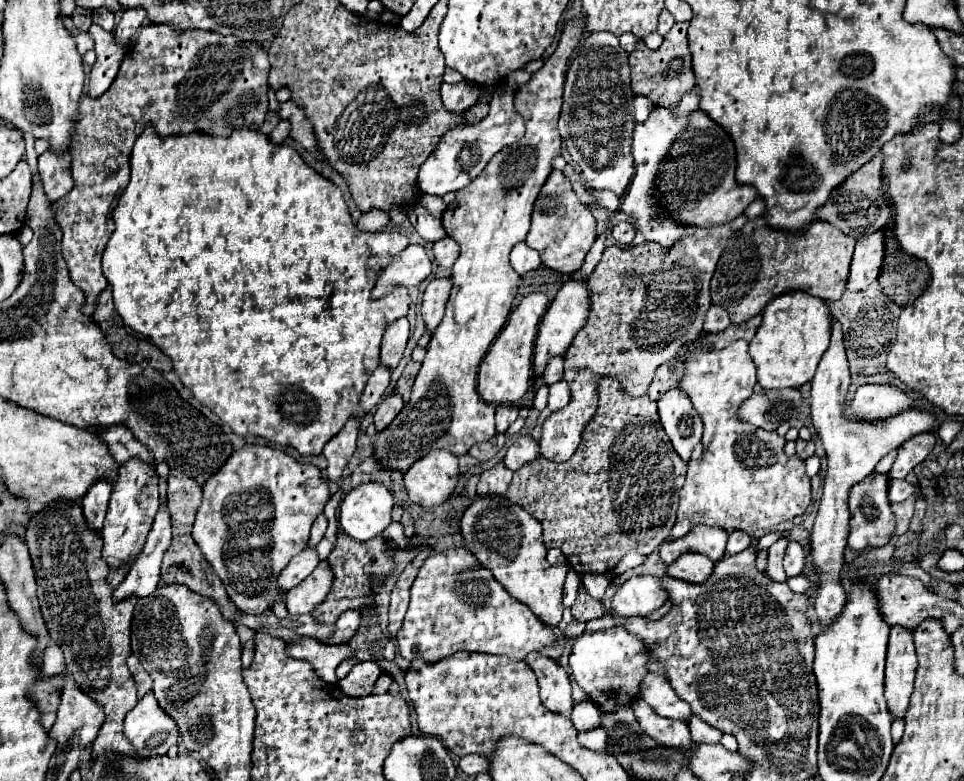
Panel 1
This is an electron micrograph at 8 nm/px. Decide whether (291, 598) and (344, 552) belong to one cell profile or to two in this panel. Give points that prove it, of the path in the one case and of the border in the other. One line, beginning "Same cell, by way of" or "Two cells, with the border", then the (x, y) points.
Two cells, with the border (312, 612), (322, 601), (325, 601), (328, 593), (333, 589), (333, 569), (327, 560)

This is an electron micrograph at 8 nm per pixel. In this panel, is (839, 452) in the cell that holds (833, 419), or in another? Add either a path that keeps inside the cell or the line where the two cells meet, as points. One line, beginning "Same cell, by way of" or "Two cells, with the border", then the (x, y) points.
Same cell, by way of (838, 436)

